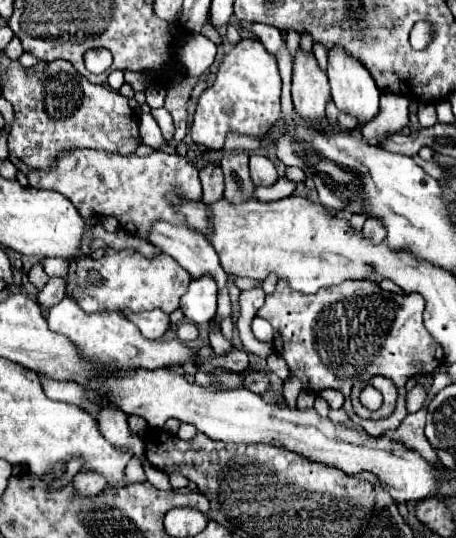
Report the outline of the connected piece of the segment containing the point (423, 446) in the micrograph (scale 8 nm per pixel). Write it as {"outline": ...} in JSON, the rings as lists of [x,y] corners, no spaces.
{"outline":[[[423,406],[423,408],[421,408],[419,412],[415,412],[415,414],[409,414],[409,416],[401,422],[401,426],[399,426],[397,430],[387,432],[385,436],[395,438],[395,440],[401,442],[403,446],[417,450],[423,458],[427,458],[429,462],[435,462],[435,464],[437,464],[439,458],[437,458],[433,446],[429,444],[429,440],[427,440],[425,434],[423,434],[425,414],[427,414],[427,406]]]}

